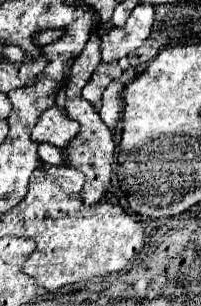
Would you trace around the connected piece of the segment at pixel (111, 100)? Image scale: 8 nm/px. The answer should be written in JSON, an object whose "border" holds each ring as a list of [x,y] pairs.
{"border":[[[115,79],[103,93],[103,99],[101,99],[101,109],[99,109],[99,115],[101,119],[105,121],[105,125],[115,133],[115,127],[121,119],[121,111],[123,111],[123,83],[119,79]]]}

